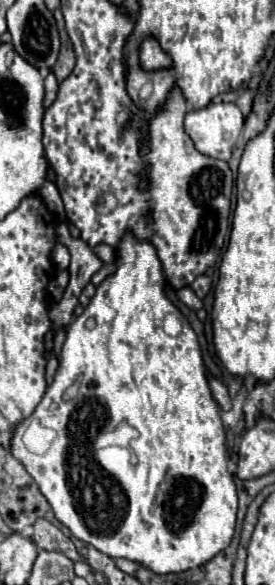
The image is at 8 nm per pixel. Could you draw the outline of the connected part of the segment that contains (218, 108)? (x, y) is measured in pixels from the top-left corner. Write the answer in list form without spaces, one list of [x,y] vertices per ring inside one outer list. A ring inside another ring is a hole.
[[[216,103],[186,113],[184,129],[196,149],[208,157],[228,161],[232,147],[242,133],[244,117],[236,103]]]

